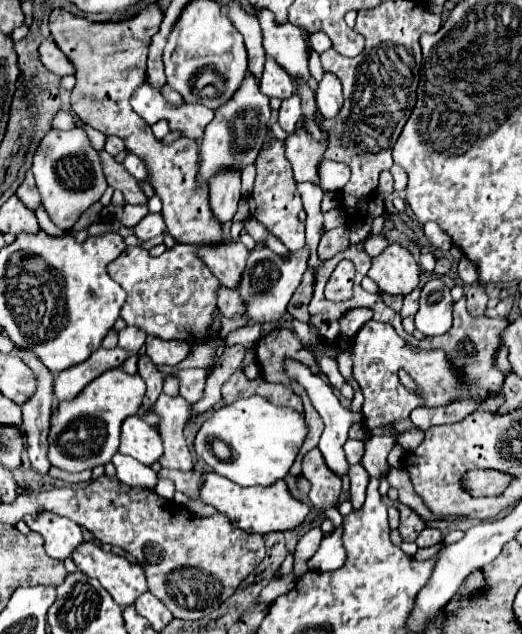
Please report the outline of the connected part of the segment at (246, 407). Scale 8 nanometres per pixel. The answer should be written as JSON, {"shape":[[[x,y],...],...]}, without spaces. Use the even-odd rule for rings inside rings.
{"shape":[[[252,396],[214,410],[212,416],[200,426],[194,438],[194,450],[214,472],[240,486],[268,486],[288,474],[306,432],[306,422],[298,412],[274,406],[266,398]],[[212,440],[228,444],[232,452],[228,462],[222,462],[212,454]]]}

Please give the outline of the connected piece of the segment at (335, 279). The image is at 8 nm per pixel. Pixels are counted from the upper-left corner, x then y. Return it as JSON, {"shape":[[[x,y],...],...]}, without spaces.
{"shape":[[[341,261],[330,274],[330,280],[324,290],[326,298],[336,302],[348,300],[352,296],[352,280],[354,280],[354,264],[351,261]]]}

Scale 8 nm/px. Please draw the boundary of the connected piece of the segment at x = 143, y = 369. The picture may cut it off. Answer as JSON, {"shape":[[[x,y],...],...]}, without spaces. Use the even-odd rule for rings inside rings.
{"shape":[[[140,356],[138,358],[138,374],[144,378],[146,382],[146,396],[144,396],[144,410],[156,402],[156,398],[160,396],[162,392],[162,382],[164,382],[164,376],[162,372],[152,364],[152,360],[148,360],[148,356]]]}

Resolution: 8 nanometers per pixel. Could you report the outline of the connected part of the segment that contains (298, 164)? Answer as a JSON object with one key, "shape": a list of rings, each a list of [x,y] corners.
{"shape":[[[298,128],[292,136],[284,140],[284,146],[286,146],[286,158],[292,162],[296,180],[318,182],[316,166],[322,160],[322,152],[326,150],[326,144],[322,140],[314,142],[304,128]]]}

